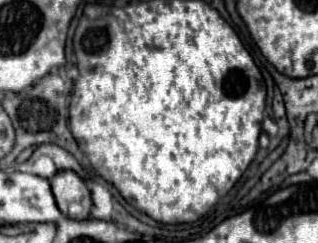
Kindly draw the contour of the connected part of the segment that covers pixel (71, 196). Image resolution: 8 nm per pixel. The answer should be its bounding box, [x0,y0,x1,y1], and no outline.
[51,171,91,221]

